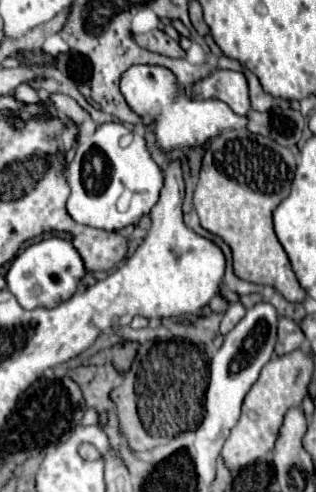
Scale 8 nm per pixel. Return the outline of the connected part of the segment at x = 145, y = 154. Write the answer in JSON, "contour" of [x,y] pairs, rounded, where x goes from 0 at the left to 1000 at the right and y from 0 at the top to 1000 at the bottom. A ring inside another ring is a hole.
{"contour":[[[329,250],[310,254],[285,283],[241,299],[215,376],[228,392],[209,425],[241,453],[329,470],[380,470],[405,457],[437,457],[475,433],[519,376],[519,356],[443,270],[386,250]]]}

